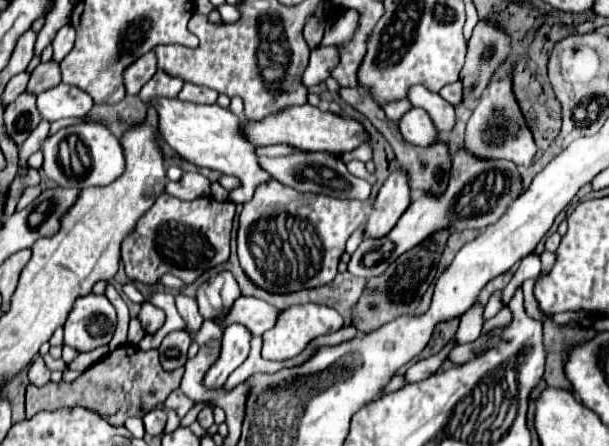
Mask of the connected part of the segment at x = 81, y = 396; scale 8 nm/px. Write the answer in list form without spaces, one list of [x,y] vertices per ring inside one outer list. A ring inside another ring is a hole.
[[[124,344],[110,354],[106,354],[102,360],[92,364],[86,372],[82,372],[72,384],[54,384],[48,382],[46,386],[28,386],[26,392],[26,414],[30,418],[38,410],[56,410],[62,406],[86,406],[92,410],[98,410],[102,418],[106,418],[110,424],[120,426],[130,416],[144,416],[146,412],[154,410],[158,404],[162,404],[170,392],[174,392],[180,386],[180,378],[184,374],[184,368],[176,368],[172,372],[164,370],[160,366],[158,350],[140,350],[132,344]]]

